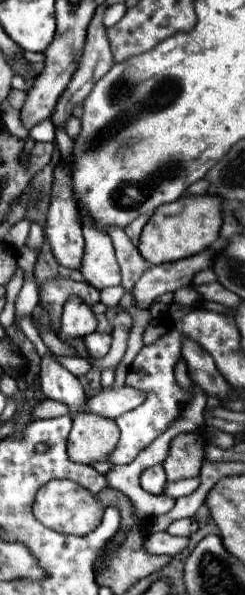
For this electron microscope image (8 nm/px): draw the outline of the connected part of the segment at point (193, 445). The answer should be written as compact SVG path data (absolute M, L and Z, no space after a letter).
M180 433L170 443L170 453L166 457L164 471L168 481L182 481L200 475L200 461L204 457L204 439L198 433Z

